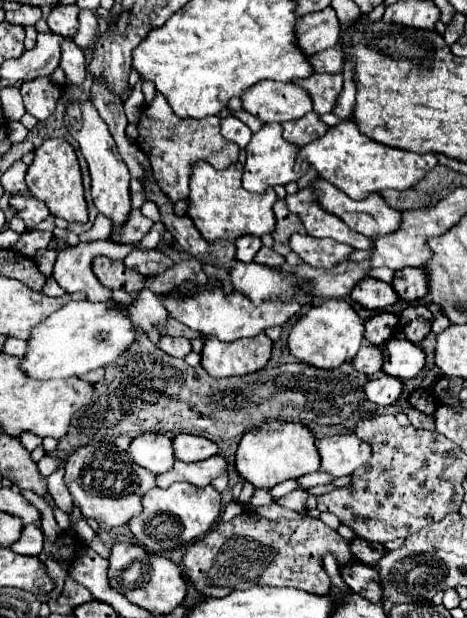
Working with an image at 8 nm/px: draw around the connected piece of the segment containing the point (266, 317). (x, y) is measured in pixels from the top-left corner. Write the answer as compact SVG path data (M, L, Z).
M217 289L213 293L201 291L199 295L179 299L179 301L165 301L165 307L167 307L167 311L169 311L169 315L173 319L181 321L183 325L187 325L187 327L191 327L195 331L201 331L203 335L217 337L219 341L237 341L237 339L243 339L243 337L257 337L267 327L283 325L289 317L299 313L305 303L309 303L307 297L297 299L293 303L289 303L289 305L281 303L281 301L271 301L271 303L263 303L261 307L257 307L241 293L225 295L221 289Z

